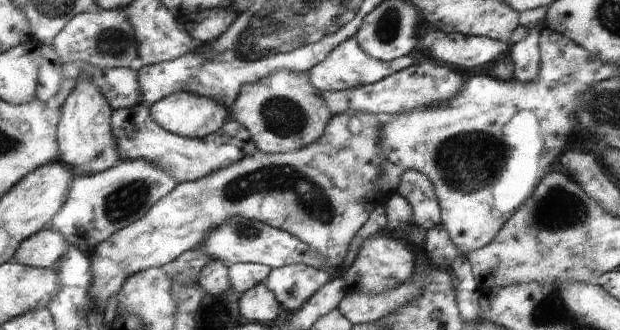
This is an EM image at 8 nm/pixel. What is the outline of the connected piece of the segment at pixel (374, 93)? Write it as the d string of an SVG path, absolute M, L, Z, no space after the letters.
M435 60L413 64L400 72L391 74L374 84L357 86L356 89L341 90L338 92L321 92L322 100L326 102L330 114L342 114L344 112L366 112L366 114L402 114L412 110L426 110L430 106L440 106L444 102L450 102L458 90L462 90L462 84L468 80L464 74L460 74L450 67L438 63Z

